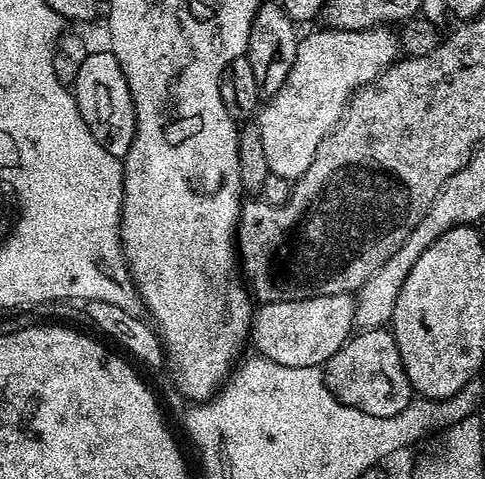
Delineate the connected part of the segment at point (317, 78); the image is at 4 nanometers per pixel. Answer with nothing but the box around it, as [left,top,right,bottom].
[256,25,400,180]

